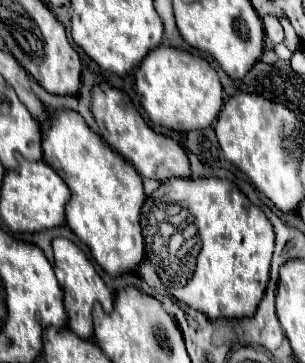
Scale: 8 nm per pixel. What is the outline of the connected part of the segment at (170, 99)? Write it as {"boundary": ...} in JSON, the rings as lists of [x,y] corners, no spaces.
{"boundary":[[[156,47],[142,59],[136,69],[136,93],[152,123],[176,131],[210,127],[224,103],[220,79],[208,61],[176,47]]]}

